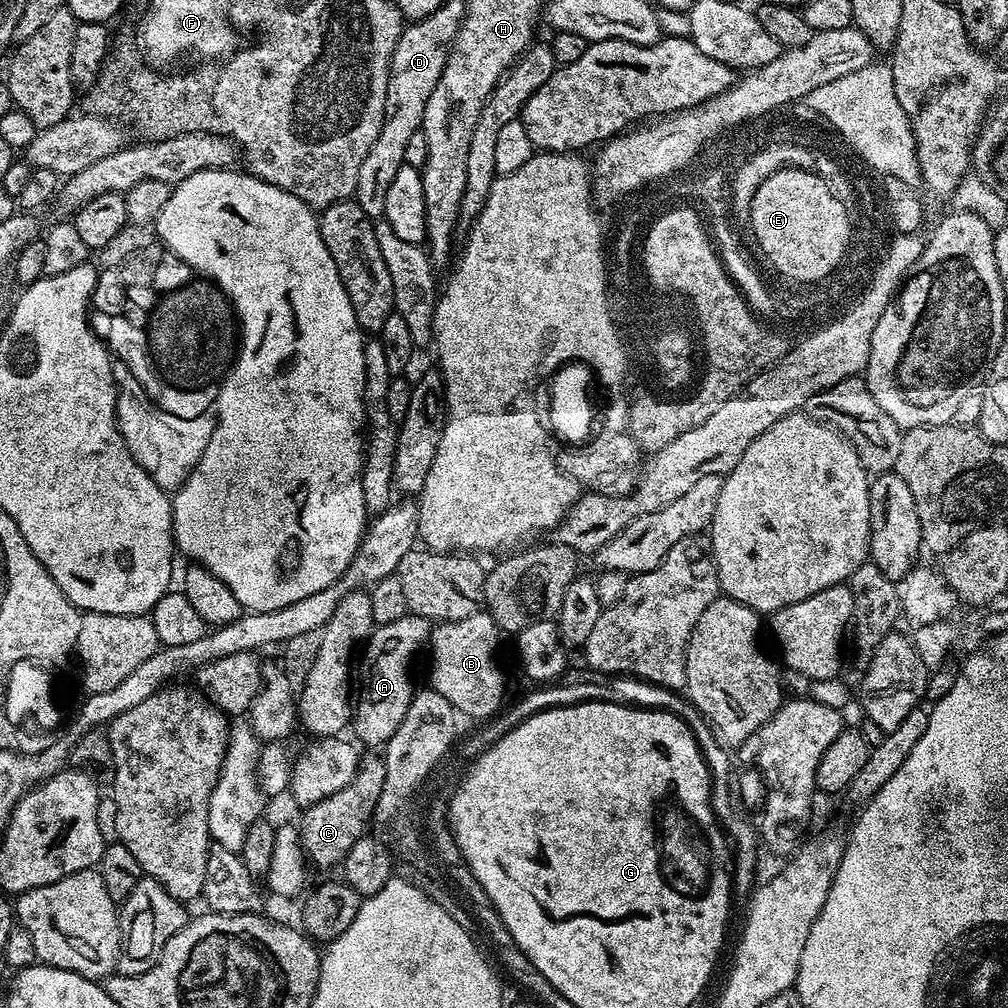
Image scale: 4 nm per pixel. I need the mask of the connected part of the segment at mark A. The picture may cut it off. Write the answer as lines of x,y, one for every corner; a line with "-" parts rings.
412,613
379,625
372,631
358,662
360,684
357,684
352,700
352,724
356,726
355,739
361,745
364,743
377,750
383,749
398,730
416,692
410,676
411,660
423,645
427,645
431,633
432,622

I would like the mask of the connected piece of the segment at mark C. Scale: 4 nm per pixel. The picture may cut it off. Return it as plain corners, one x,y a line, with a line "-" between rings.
361,759
351,782
342,790
330,794
307,809
304,825
299,825
299,839
303,852
309,861
320,868
332,868
343,861
344,856
354,846
357,839
365,835
364,827
373,819
373,812
379,795
382,794
383,780
386,778
383,759

